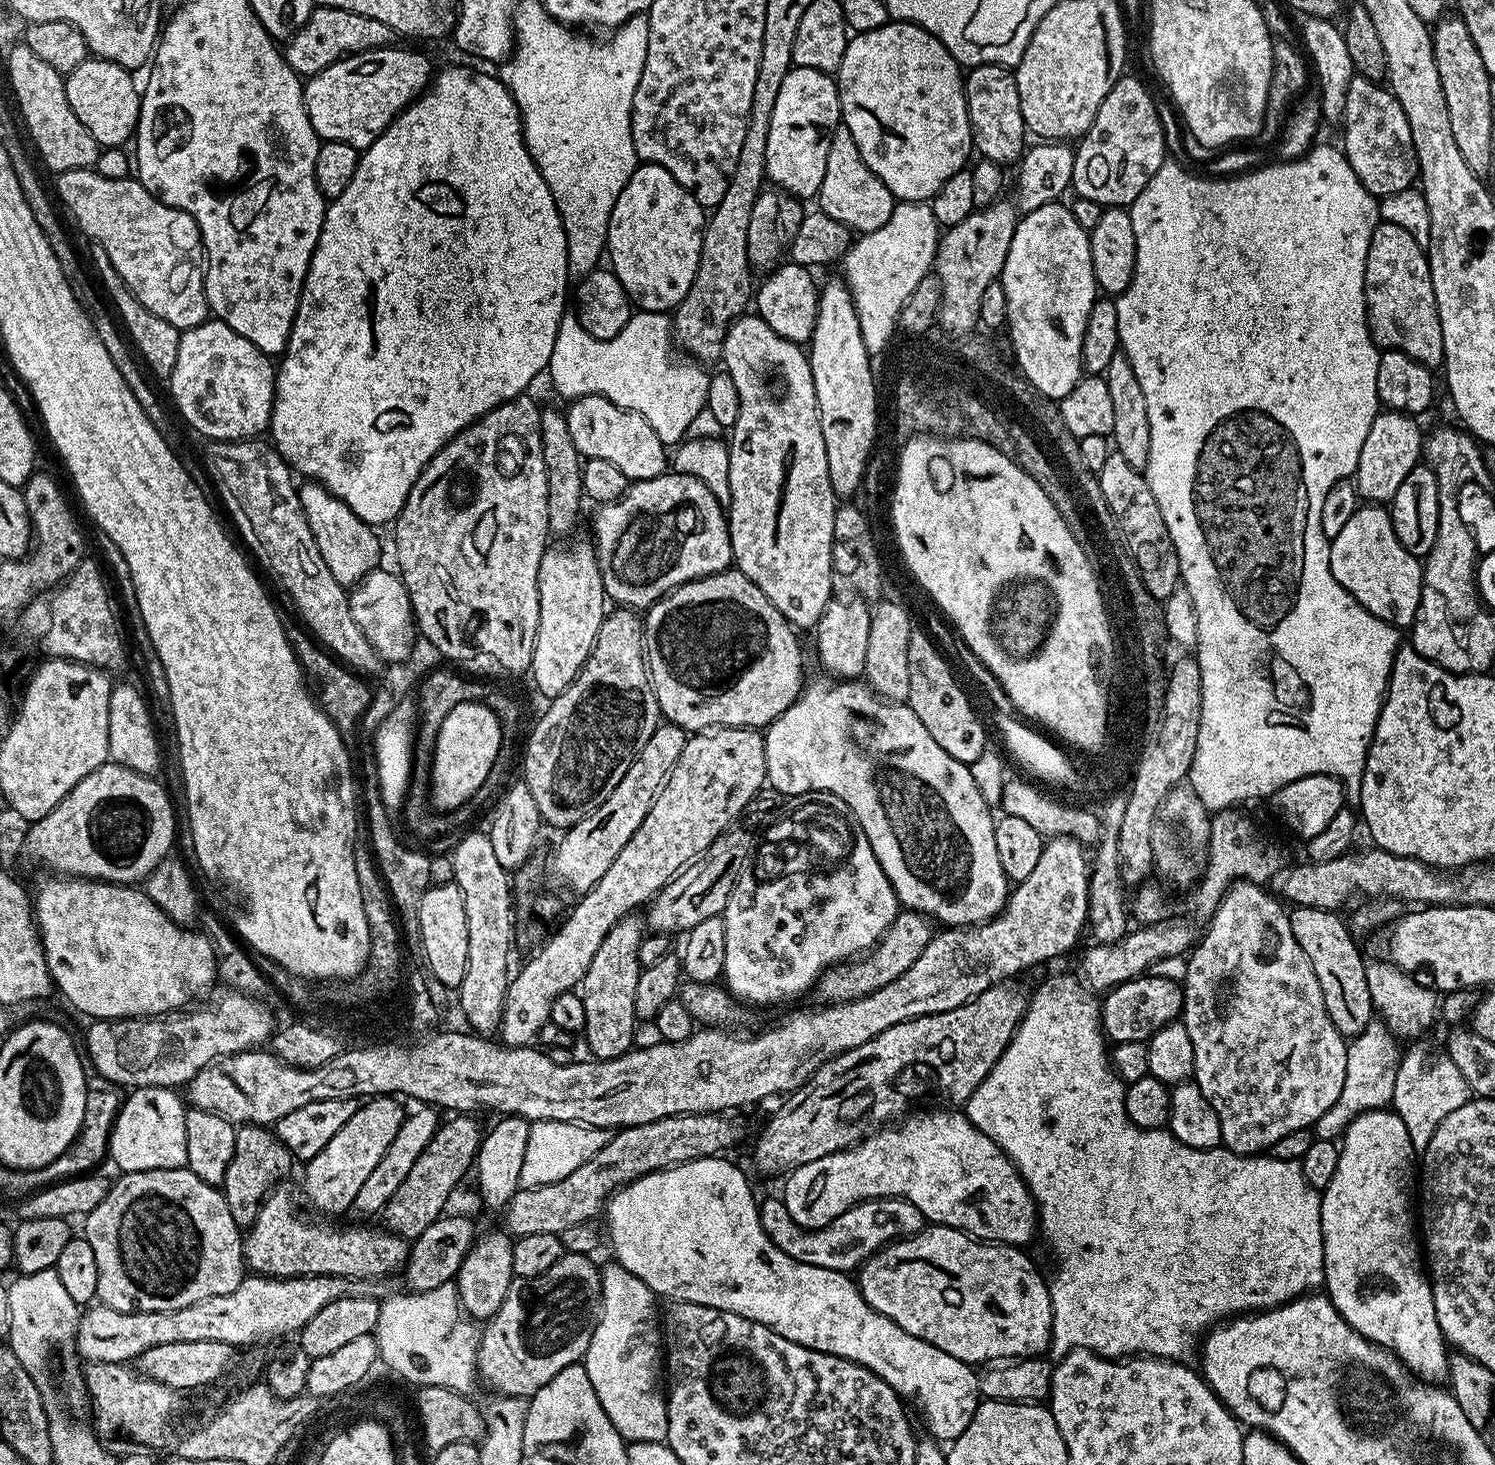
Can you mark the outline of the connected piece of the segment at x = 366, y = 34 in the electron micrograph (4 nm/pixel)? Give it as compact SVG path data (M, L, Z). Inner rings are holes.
M316 6L307 22L287 41L283 49L284 61L296 71L297 76L311 78L346 56L387 48L393 43L392 39L392 28L386 26L386 22L378 22L378 18L366 18L350 10Z

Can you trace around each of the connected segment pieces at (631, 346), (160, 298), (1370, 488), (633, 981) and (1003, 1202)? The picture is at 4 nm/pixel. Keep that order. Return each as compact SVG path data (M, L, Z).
M658 312L654 320L656 336L646 337L643 344L636 336L629 340L599 340L586 334L576 315L565 314L560 319L546 372L552 375L553 386L558 395L565 396L565 401L571 402L577 396L604 396L646 418L665 446L676 446L685 439L690 422L707 405L710 376L704 373L705 365L695 359L672 361L672 316Z
M79 168L69 172L61 172L55 177L56 192L60 195L59 203L72 211L76 224L89 236L92 244L100 244L106 250L106 258L114 266L114 270L126 282L126 286L136 295L136 300L146 306L158 318L166 318L170 326L178 329L193 328L209 319L210 309L204 293L204 270L206 253L200 238L200 227L190 214L180 208L172 208L164 204L150 190L140 185L139 179L129 178L115 180L102 178L92 168Z
M1381 410L1376 413L1370 426L1370 434L1366 434L1366 442L1362 442L1362 454L1358 454L1358 466L1354 483L1356 491L1365 501L1381 506L1387 505L1398 494L1398 486L1410 470L1414 470L1422 460L1422 449L1426 443L1425 433L1420 433L1417 417L1407 412L1389 412Z
M639 911L629 912L602 938L594 962L586 970L578 985L582 1010L586 1010L586 1022L582 1033L588 1039L588 1048L597 1060L613 1060L633 1051L637 1026L634 1010L634 990L638 990L638 978L642 965L638 958L640 942L646 935L646 920Z
M948 1111L952 1112L909 1115L900 1122L905 1124L881 1127L865 1136L853 1148L845 1148L829 1156L819 1156L814 1162L795 1169L796 1180L786 1181L782 1193L790 1218L798 1226L809 1230L824 1228L831 1220L863 1200L895 1198L911 1202L922 1213L925 1221L933 1225L945 1224L948 1228L958 1228L985 1242L1024 1246L1038 1232L1036 1202L1029 1194L1024 1179L1006 1153L986 1133L974 1127L963 1111Z

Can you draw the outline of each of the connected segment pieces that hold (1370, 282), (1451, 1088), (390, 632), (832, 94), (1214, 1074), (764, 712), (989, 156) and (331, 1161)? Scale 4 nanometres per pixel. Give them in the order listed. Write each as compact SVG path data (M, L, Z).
M1376 225L1366 258L1364 301L1368 307L1368 329L1377 348L1401 352L1433 370L1444 363L1442 322L1434 298L1428 253L1402 226Z
M1413 1043L1416 1045L1401 1055L1391 1103L1393 1111L1405 1123L1413 1151L1418 1154L1422 1154L1429 1145L1442 1119L1472 1098L1471 1088L1458 1066L1447 1056L1428 1063L1428 1050L1420 1043Z
M378 566L368 572L348 592L350 614L354 614L354 622L366 634L370 646L380 655L381 661L404 661L412 652L412 644L418 637L418 629L414 623L412 603L404 581L395 571L387 572L384 566Z
M792 66L782 80L781 89L774 101L773 113L770 114L769 134L766 136L765 177L775 187L789 192L791 196L819 197L820 187L826 179L826 157L830 155L830 138L841 124L840 92L836 88L835 79L827 72Z
M1241 880L1228 889L1228 893L1210 917L1212 925L1209 926L1208 933L1205 936L1203 933L1199 937L1198 943L1187 957L1188 969L1182 981L1184 990L1182 1023L1193 1043L1194 1083L1200 1087L1202 1094L1218 1114L1218 1122L1222 1126L1220 1139L1223 1147L1237 1152L1240 1156L1267 1153L1269 1148L1280 1139L1286 1138L1288 1134L1303 1128L1311 1129L1316 1120L1322 1118L1322 1114L1326 1114L1326 1110L1330 1110L1330 1106L1334 1106L1334 1102L1338 1102L1338 1094L1342 1094L1342 1082L1346 1082L1346 1054L1348 1053L1346 1038L1334 1026L1334 1022L1330 1022L1330 1018L1326 1014L1322 986L1318 986L1314 966L1310 966L1310 958L1306 954L1302 954L1302 946L1298 946L1298 942L1290 930L1285 905L1275 895L1272 897L1270 893L1264 891L1268 890L1265 890L1261 885L1252 884L1249 880Z
M736 570L733 576L727 576L723 579L728 588L700 596L689 604L684 604L679 591L669 592L647 609L642 620L644 655L661 717L688 734L705 732L708 728L763 729L799 698L806 683L804 656L793 625L746 574Z
M977 64L969 67L964 81L968 100L968 121L972 127L975 151L983 159L1001 166L1015 165L1026 151L1026 129L1018 102L1018 86L1013 69L1003 64Z
M387 1095L361 1103L342 1130L318 1150L314 1159L303 1165L304 1196L318 1211L347 1213L351 1209L354 1198L358 1198L358 1190L362 1190L366 1178L370 1178L374 1166L378 1166L382 1154L386 1154L386 1146L394 1142L394 1134L398 1134L402 1126L406 1108L399 1102L399 1099Z

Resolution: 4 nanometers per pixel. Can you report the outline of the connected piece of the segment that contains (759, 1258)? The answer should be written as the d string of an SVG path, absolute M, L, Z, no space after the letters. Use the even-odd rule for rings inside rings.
M728 1158L691 1160L673 1168L663 1168L660 1172L651 1172L642 1178L638 1178L633 1184L625 1184L620 1191L612 1193L606 1205L606 1217L608 1216L606 1240L608 1244L609 1242L612 1243L612 1252L616 1255L613 1256L615 1263L621 1264L626 1270L630 1270L630 1274L634 1274L634 1278L642 1278L642 1282L646 1282L648 1289L657 1297L673 1296L671 1298L673 1301L682 1304L701 1304L702 1306L710 1306L730 1314L738 1314L742 1318L753 1320L770 1330L774 1330L778 1334L782 1334L782 1338L786 1338L795 1344L800 1344L803 1348L812 1348L815 1352L825 1352L831 1356L837 1356L843 1360L861 1364L862 1367L870 1369L874 1374L878 1374L878 1378L885 1380L905 1401L911 1402L913 1400L920 1407L920 1412L924 1415L924 1420L928 1423L929 1430L933 1432L929 1433L937 1441L951 1442L961 1436L966 1430L966 1426L970 1426L970 1422L976 1413L976 1408L982 1402L980 1377L977 1369L973 1365L962 1362L950 1354L946 1354L946 1350L938 1350L938 1346L934 1346L914 1334L906 1334L906 1330L902 1330L902 1326L898 1326L898 1322L886 1318L881 1312L876 1312L862 1298L857 1281L851 1275L835 1272L822 1266L803 1264L790 1257L789 1254L783 1253L771 1241L771 1238L767 1236L766 1230L763 1229L762 1222L760 1221L758 1200L752 1197L752 1188L748 1185L748 1180L744 1177L743 1170L735 1168L730 1161L724 1159Z

